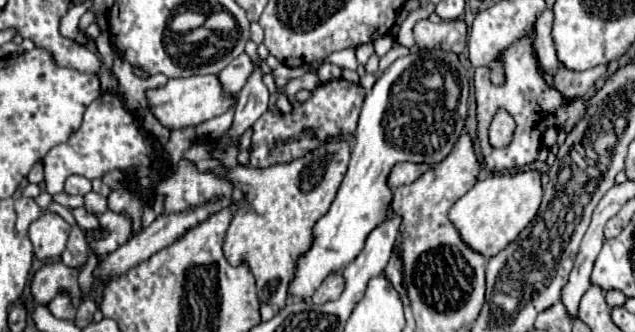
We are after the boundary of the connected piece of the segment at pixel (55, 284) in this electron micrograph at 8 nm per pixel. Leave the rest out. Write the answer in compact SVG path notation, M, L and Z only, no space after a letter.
M63 262L45 264L31 282L31 294L39 304L49 304L59 294L61 288L67 288L71 294L75 294L75 298L79 298L81 296L77 282L79 272L81 268L69 268Z

